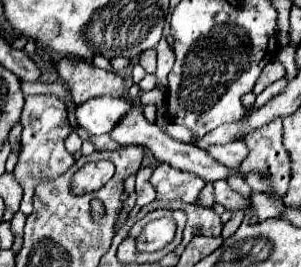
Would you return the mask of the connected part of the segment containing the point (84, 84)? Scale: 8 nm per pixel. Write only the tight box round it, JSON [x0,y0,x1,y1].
[57,56,123,106]

